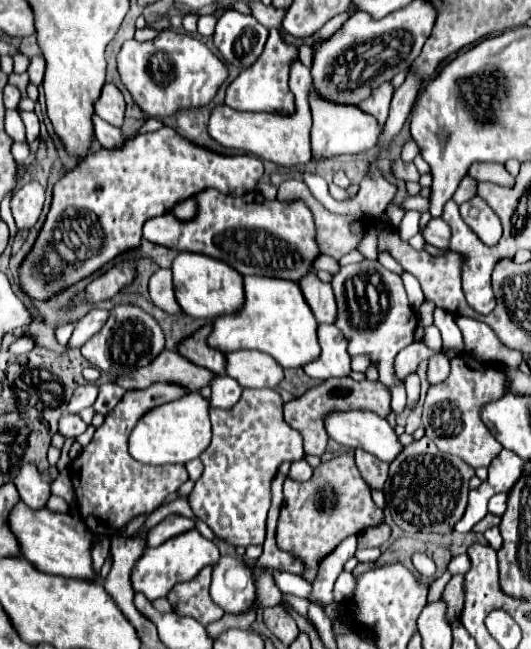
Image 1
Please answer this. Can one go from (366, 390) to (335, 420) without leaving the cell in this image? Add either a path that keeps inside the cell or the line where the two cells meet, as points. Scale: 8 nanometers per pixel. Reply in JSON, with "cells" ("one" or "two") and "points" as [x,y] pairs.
{"cells":"two","points":[[330,442],[324,427],[324,417],[330,411],[361,409],[373,411],[386,418]]}

